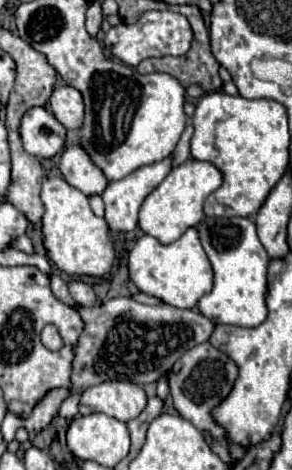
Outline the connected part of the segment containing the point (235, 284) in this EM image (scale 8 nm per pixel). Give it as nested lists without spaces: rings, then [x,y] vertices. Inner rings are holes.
[[[210,218],[198,226],[202,248],[214,270],[214,288],[200,298],[200,312],[214,324],[254,328],[266,320],[266,270],[270,258],[258,240],[256,224],[250,218]]]

